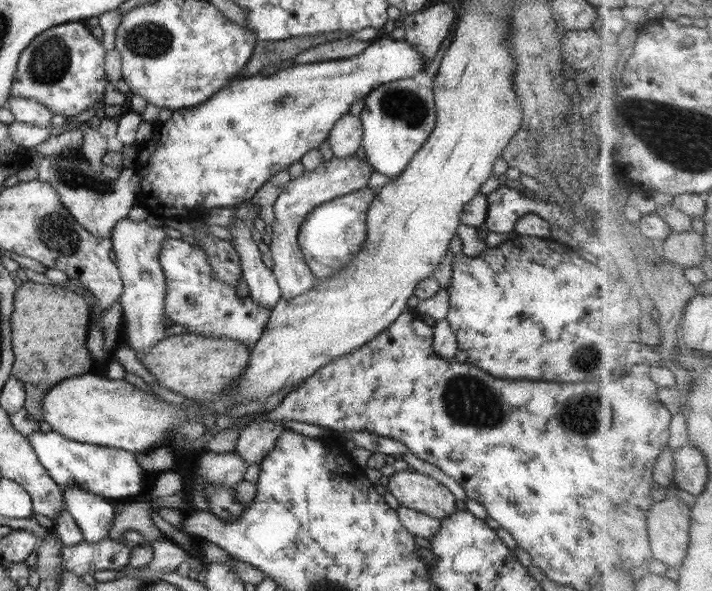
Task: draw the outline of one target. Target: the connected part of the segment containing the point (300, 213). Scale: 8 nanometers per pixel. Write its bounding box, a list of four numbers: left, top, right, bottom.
[266,156,373,299]

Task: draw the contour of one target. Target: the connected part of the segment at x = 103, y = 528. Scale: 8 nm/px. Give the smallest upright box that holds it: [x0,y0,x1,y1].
[62,487,114,541]

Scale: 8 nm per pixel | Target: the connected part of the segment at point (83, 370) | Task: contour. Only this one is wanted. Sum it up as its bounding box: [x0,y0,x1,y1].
[11,280,94,423]

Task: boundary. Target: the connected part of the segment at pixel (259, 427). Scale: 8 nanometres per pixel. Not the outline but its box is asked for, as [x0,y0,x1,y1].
[235,421,287,466]

